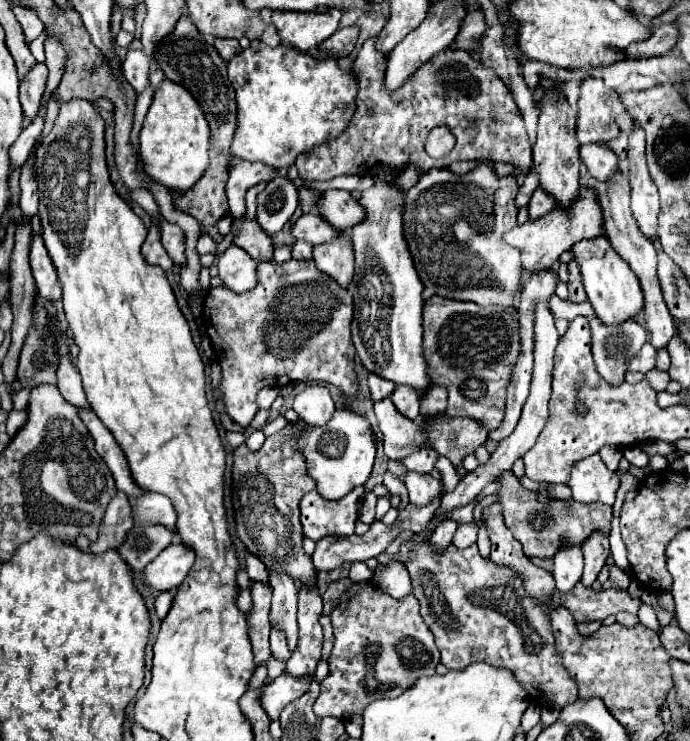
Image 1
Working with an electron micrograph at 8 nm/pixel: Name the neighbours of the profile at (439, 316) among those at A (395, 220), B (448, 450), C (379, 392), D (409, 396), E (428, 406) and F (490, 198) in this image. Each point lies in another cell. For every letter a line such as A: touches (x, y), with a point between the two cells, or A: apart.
A: touches (422, 345)
B: touches (469, 417)
C: apart
D: apart
E: touches (447, 394)
F: touches (472, 302)

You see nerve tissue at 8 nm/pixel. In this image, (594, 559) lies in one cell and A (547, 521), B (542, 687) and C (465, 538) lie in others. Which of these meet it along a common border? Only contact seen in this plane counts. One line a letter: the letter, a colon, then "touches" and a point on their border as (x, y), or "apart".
A: touches (593, 532)
B: touches (584, 584)
C: apart

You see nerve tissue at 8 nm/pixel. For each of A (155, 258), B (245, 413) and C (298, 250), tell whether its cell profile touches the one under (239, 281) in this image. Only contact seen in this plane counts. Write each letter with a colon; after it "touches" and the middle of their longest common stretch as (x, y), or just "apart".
A: apart
B: touches (247, 290)
C: apart

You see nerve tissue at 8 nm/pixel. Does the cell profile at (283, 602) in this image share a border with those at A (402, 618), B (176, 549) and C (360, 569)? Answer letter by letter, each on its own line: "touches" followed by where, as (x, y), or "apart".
A: apart
B: apart
C: apart

